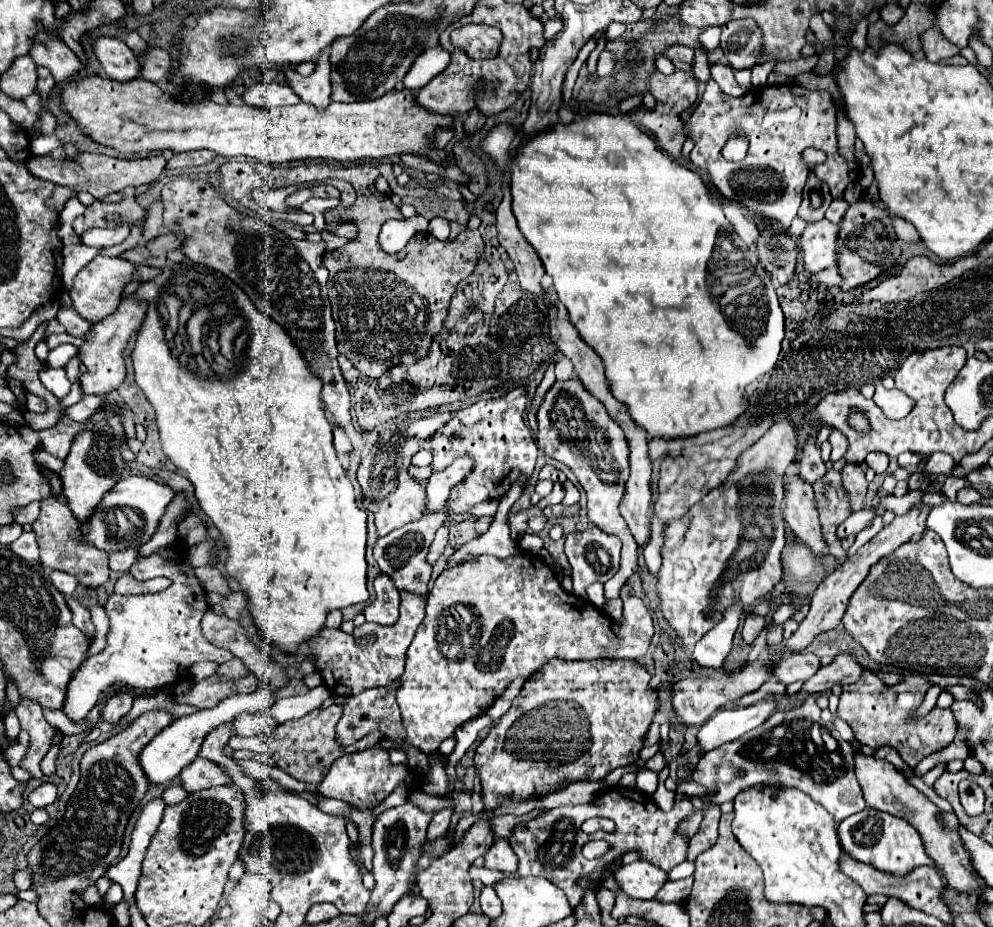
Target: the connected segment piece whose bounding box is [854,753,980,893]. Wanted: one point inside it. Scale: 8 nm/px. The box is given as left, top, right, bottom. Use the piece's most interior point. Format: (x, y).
(885, 788)

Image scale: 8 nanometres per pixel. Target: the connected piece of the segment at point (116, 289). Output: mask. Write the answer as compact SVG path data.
M96 257L76 275L76 311L82 319L90 323L100 323L112 315L120 305L120 295L124 285L132 279L134 265L120 257Z

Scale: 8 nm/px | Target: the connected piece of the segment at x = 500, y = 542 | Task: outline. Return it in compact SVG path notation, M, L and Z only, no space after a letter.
M520 475L518 481L512 485L510 491L500 500L499 507L494 515L494 523L490 525L490 529L482 535L476 537L468 543L464 543L462 547L458 547L446 561L446 569L458 567L462 565L462 561L468 555L494 555L494 557L510 557L510 555L518 555L518 543L510 537L510 523L508 523L508 511L512 505L519 499L523 492L523 487L528 483L530 477Z

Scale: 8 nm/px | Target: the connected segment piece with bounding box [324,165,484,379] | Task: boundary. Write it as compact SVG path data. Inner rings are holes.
M370 165L348 167L346 181L354 185L356 193L352 185L342 179L328 181L340 191L340 201L344 205L352 205L356 199L356 207L360 209L356 209L358 237L348 245L340 247L338 251L332 251L324 257L324 265L330 269L330 273L342 277L342 279L330 279L330 303L332 303L332 315L336 321L338 347L352 361L352 365L370 379L382 377L386 371L390 371L396 365L402 365L402 363L412 365L430 353L432 339L442 331L444 321L448 317L450 299L456 291L456 285L468 275L472 275L480 257L484 255L484 241L480 237L480 231L472 231L472 229L464 229L454 241L452 239L440 241L432 233L422 231L408 241L402 253L382 253L378 243L378 233L382 223L386 221L386 217L402 217L402 215L388 195L384 197L374 189L374 179L378 175L380 175L378 169Z

